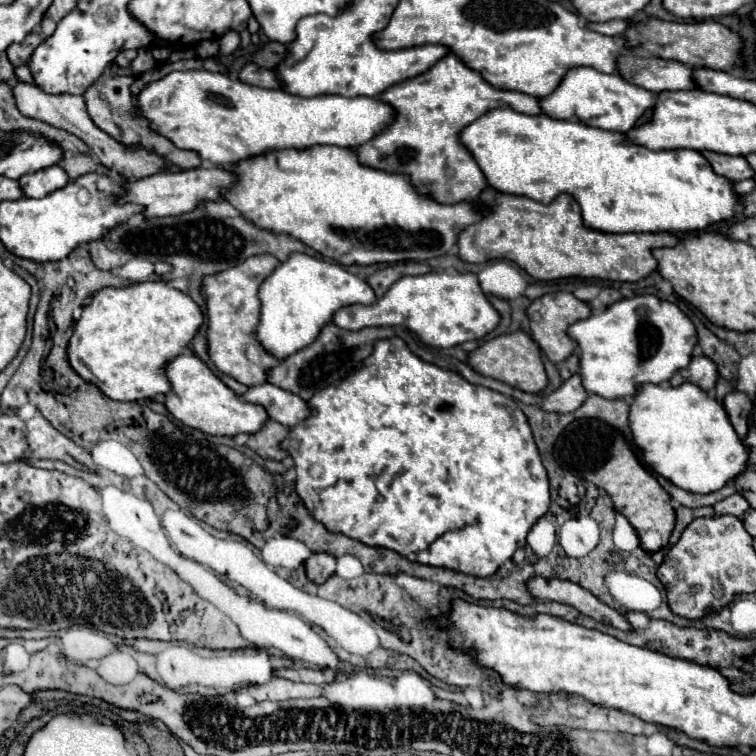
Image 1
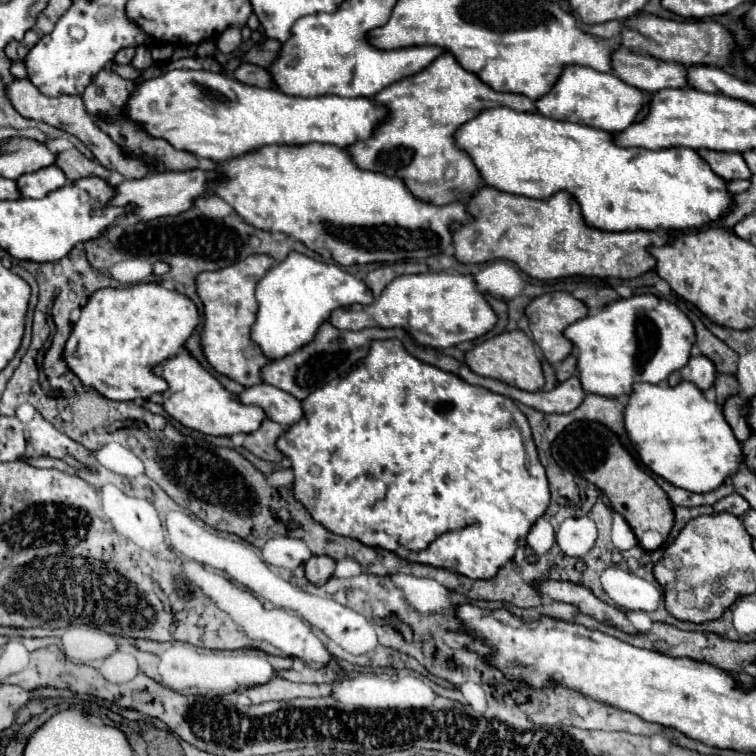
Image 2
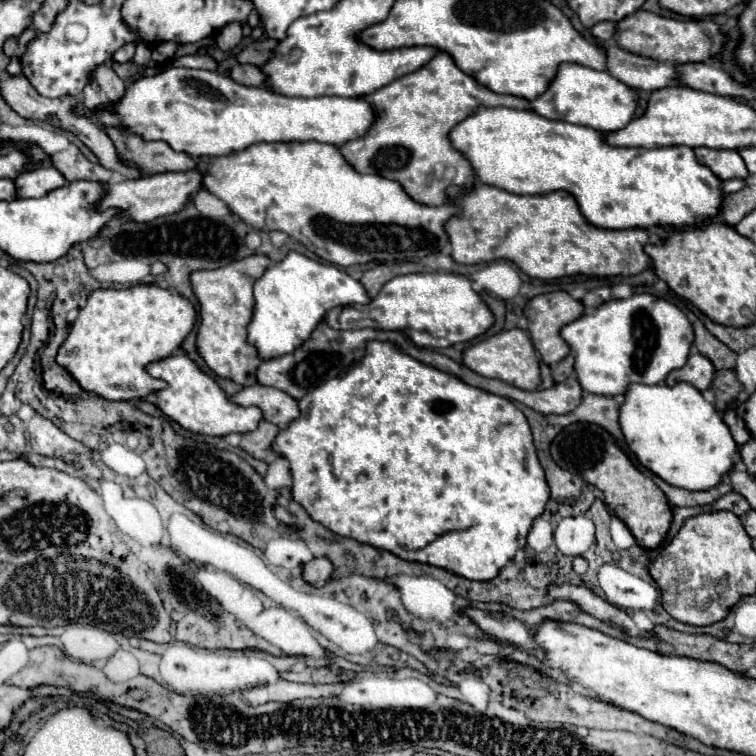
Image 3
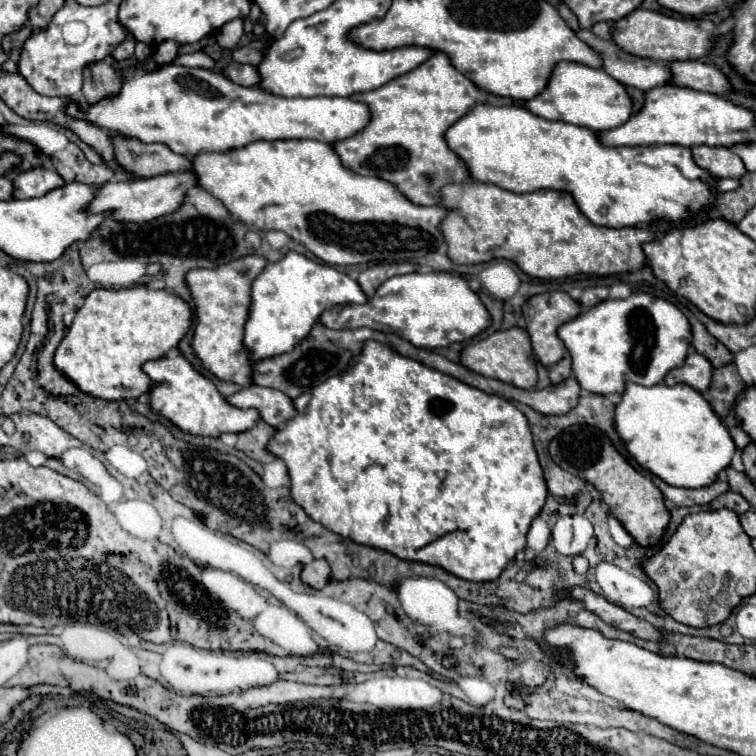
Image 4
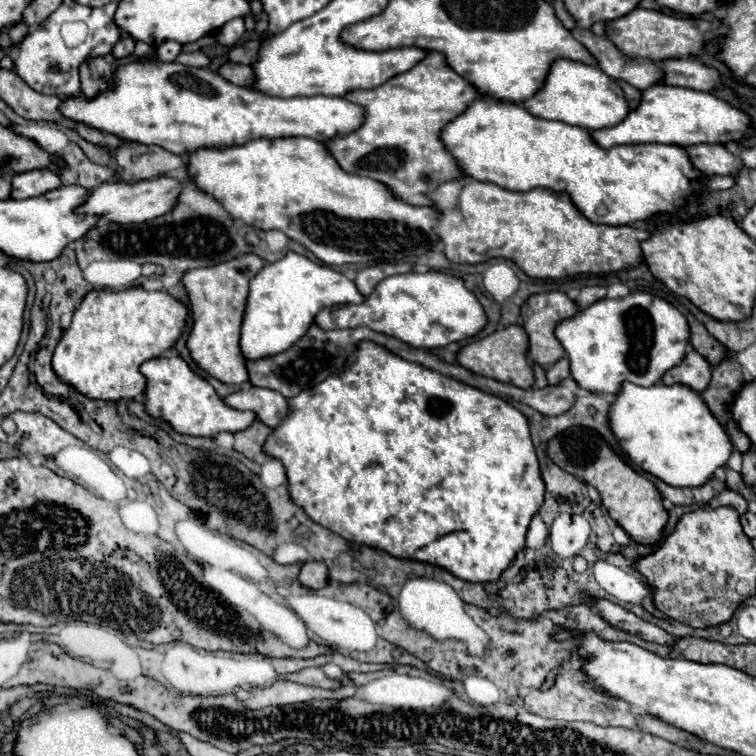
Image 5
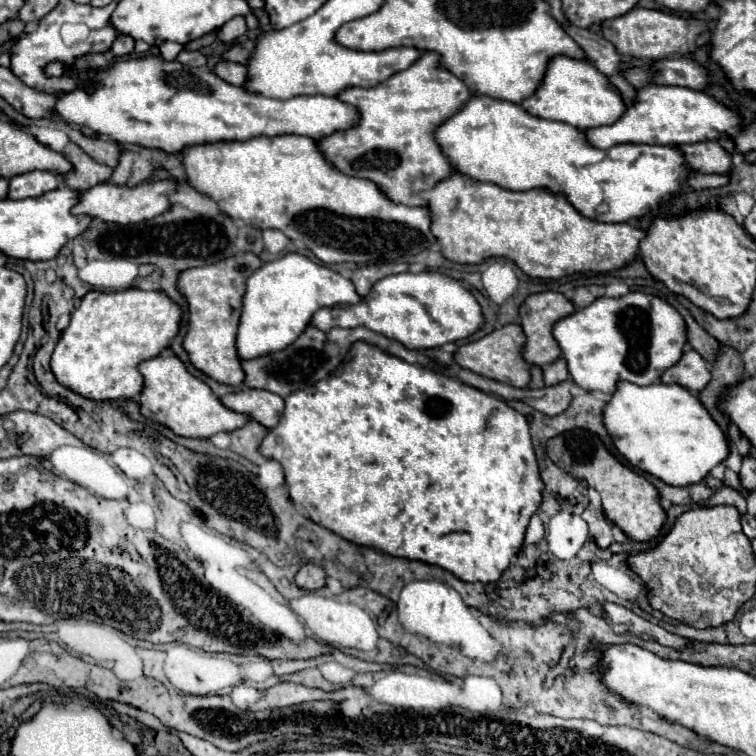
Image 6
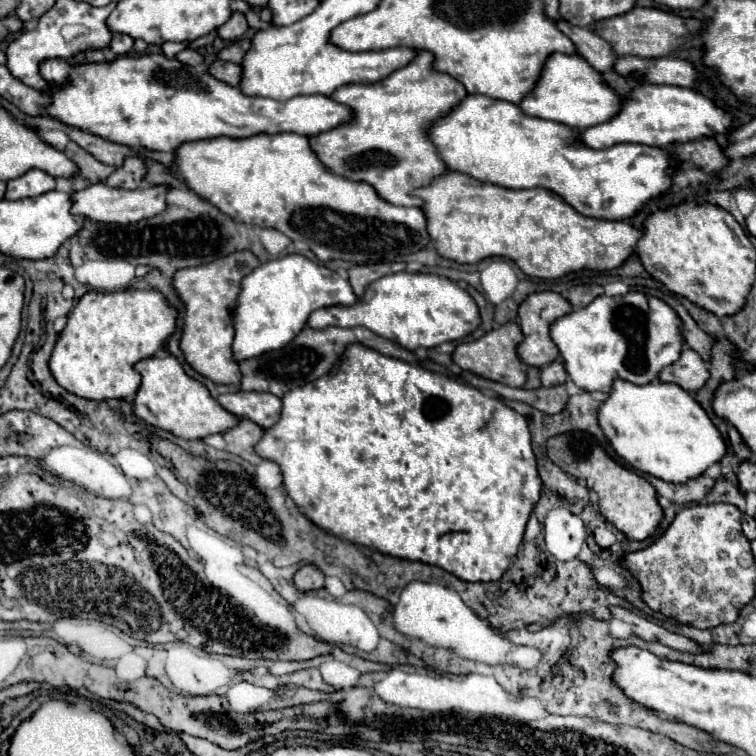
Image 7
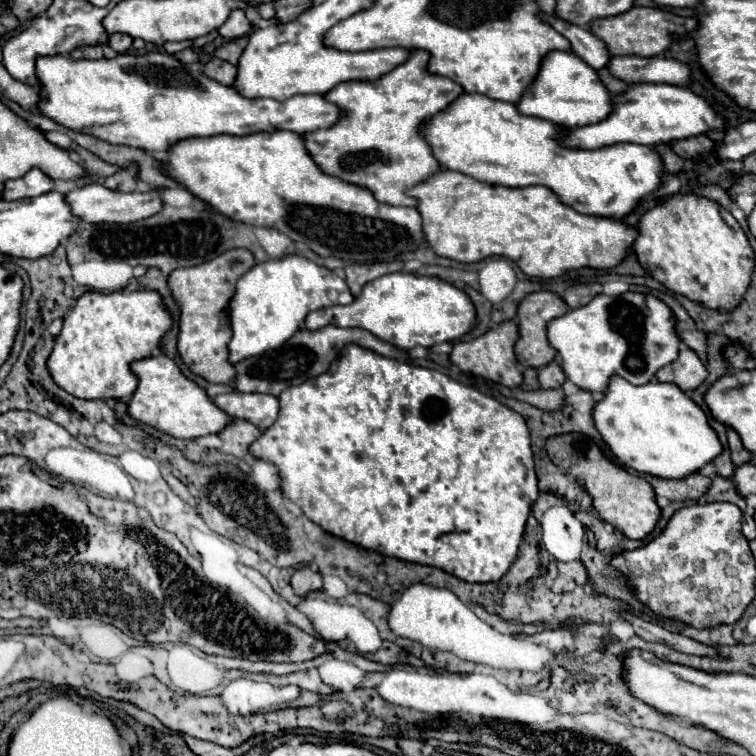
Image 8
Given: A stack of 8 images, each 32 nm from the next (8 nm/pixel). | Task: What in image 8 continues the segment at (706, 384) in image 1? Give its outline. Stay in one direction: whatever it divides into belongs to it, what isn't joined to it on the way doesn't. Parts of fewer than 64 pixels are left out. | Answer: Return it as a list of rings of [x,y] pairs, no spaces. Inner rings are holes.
[[[682,344],[678,360],[662,368],[656,374],[656,378],[660,382],[672,382],[682,390],[696,390],[708,378],[708,370],[696,352],[690,350],[686,344]]]

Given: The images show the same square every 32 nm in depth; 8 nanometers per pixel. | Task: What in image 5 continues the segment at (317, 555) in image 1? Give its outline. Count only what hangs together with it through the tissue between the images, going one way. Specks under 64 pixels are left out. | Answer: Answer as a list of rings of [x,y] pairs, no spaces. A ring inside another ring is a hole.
[[[306,562],[300,570],[298,580],[310,590],[320,590],[328,584],[328,566],[324,562]]]

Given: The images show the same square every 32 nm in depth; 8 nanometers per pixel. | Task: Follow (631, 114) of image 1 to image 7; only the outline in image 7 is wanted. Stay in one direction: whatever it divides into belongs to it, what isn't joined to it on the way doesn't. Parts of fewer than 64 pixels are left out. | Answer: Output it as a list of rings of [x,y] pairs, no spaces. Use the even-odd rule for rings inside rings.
[[[552,54],[546,60],[544,72],[536,88],[520,102],[520,108],[530,116],[562,122],[572,126],[574,130],[584,130],[612,120],[620,112],[620,96],[604,82],[602,74],[594,70],[584,58]]]

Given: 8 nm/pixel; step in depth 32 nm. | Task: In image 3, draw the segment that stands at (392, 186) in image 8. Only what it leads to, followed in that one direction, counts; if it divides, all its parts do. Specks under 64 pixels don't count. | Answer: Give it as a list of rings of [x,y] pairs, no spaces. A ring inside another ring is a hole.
[[[446,52],[434,56],[420,70],[402,76],[364,98],[374,106],[378,116],[364,138],[356,138],[340,146],[342,156],[358,172],[382,174],[398,180],[416,202],[428,206],[448,204],[450,196],[446,190],[450,186],[470,188],[476,182],[476,174],[466,156],[450,144],[448,134],[456,124],[460,124],[480,106],[530,110],[530,100],[488,90],[472,76],[464,74]]]

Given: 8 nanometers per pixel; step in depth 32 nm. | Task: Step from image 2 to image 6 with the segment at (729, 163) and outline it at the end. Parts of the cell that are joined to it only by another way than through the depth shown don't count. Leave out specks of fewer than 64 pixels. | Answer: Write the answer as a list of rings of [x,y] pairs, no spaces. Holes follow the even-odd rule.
[[[700,142],[680,146],[688,164],[702,174],[728,174],[732,170],[732,154],[718,142]]]

